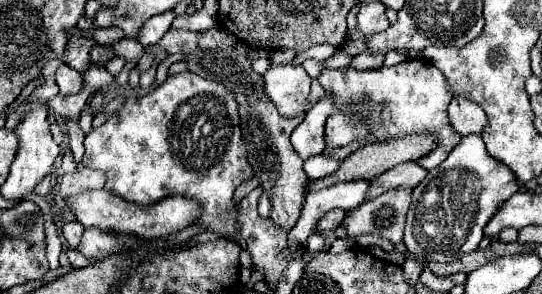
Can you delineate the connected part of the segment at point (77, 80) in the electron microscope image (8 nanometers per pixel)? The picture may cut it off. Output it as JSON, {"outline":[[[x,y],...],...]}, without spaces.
{"outline":[[[62,63],[56,69],[56,85],[60,87],[60,95],[74,95],[84,87],[84,75],[80,71],[76,71],[74,67],[70,67],[68,63]]]}

